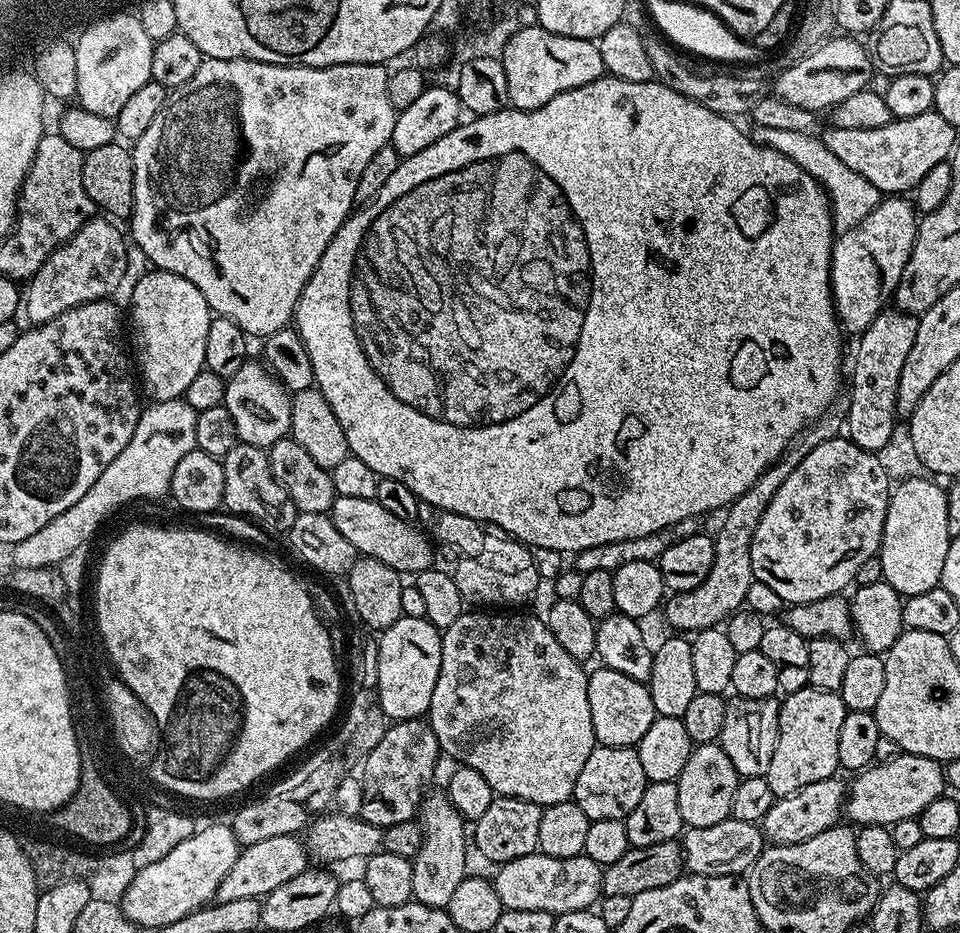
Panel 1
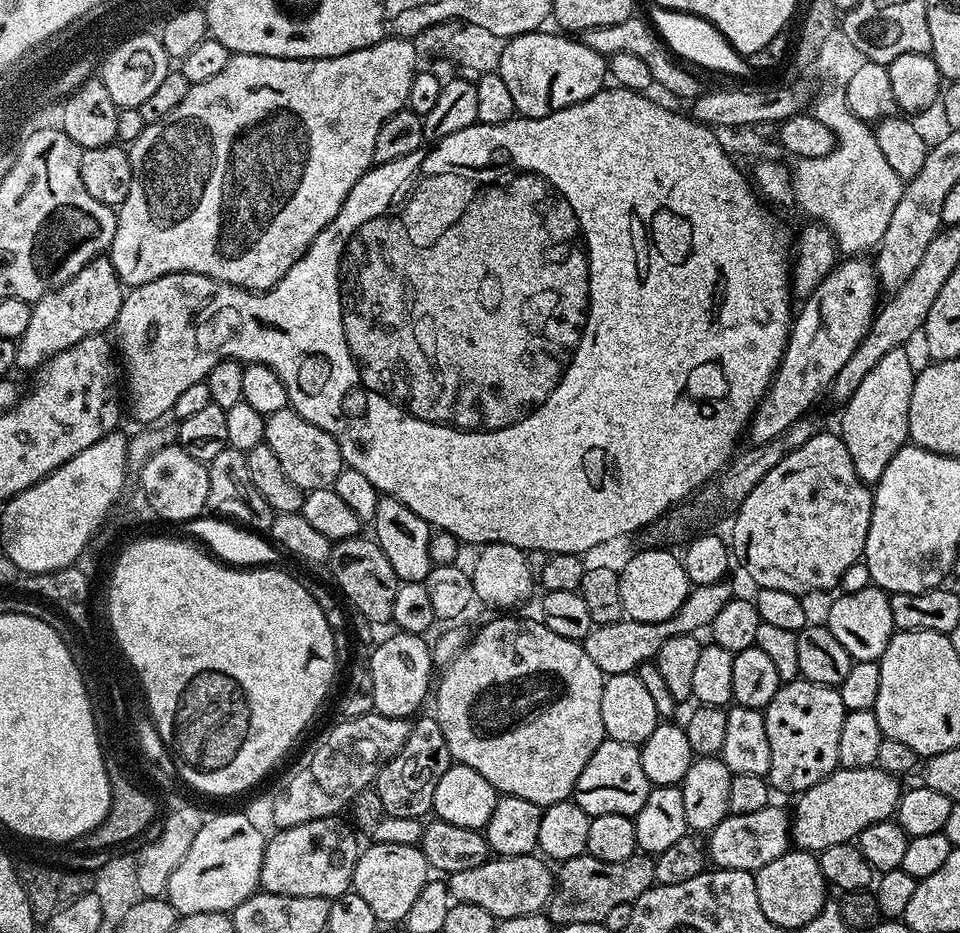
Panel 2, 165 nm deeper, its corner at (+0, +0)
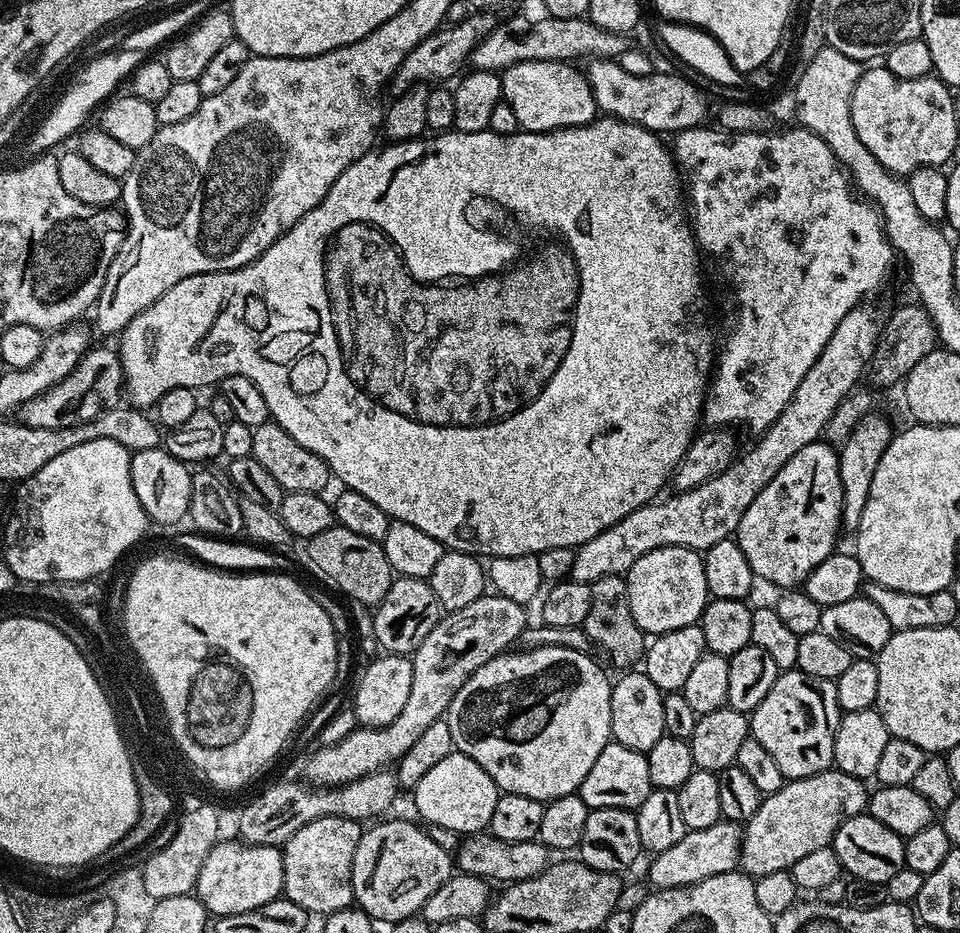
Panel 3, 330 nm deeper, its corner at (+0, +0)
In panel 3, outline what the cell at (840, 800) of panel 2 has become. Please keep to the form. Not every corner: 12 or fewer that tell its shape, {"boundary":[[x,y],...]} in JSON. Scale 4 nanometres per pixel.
{"boundary":[[839,770],[788,780],[743,825],[739,867],[787,872],[867,809]]}

